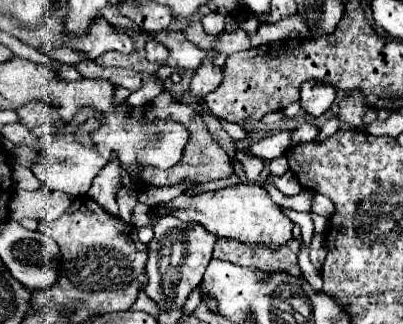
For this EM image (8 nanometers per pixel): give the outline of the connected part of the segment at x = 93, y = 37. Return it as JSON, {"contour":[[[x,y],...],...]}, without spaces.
{"contour":[[[98,17],[94,21],[94,25],[90,27],[90,33],[82,39],[70,39],[70,43],[66,43],[72,49],[78,51],[86,51],[90,59],[96,59],[98,55],[106,53],[106,51],[120,51],[130,55],[130,51],[134,51],[134,39],[128,33],[116,31],[104,17]]]}

